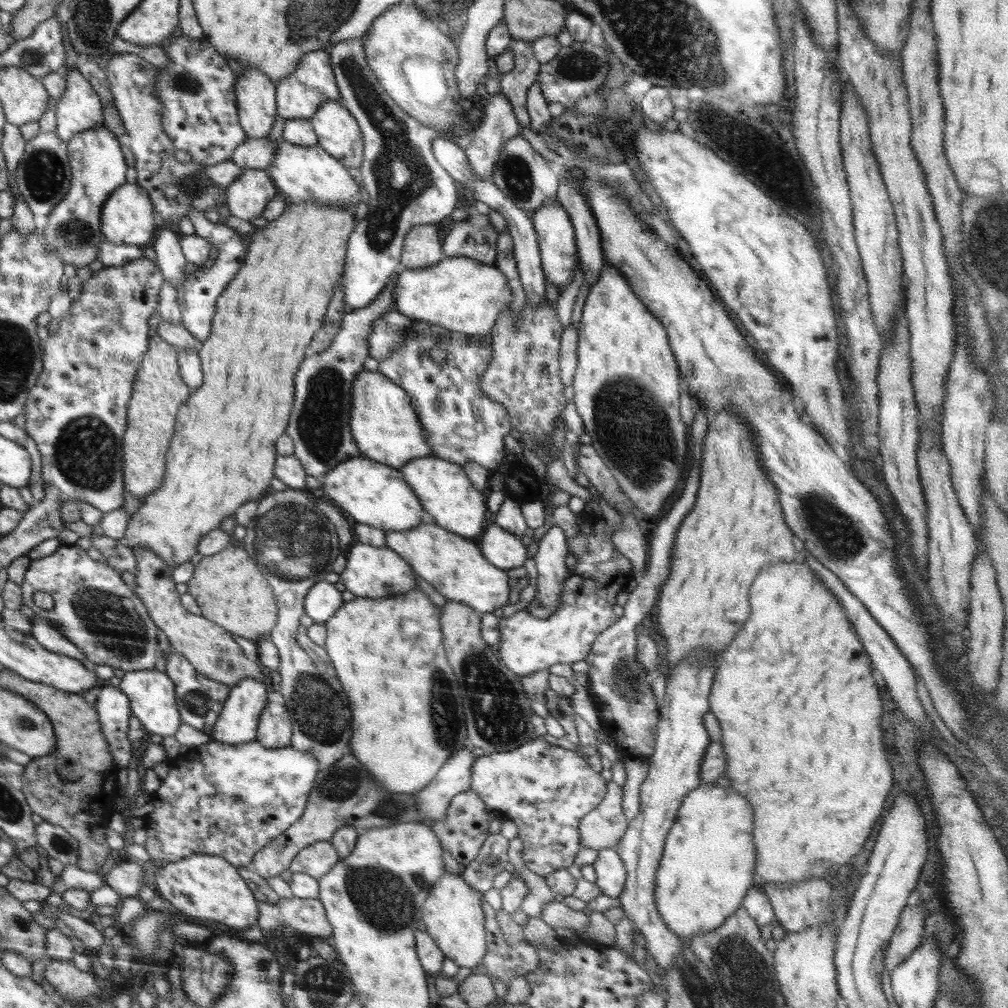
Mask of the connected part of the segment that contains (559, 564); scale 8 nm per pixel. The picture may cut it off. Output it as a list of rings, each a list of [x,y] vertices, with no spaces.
[[[552,525],[539,540],[538,552],[534,556],[538,582],[536,594],[528,608],[532,617],[548,619],[557,611],[559,596],[569,575],[569,568],[564,563],[568,554],[567,538],[563,528]]]

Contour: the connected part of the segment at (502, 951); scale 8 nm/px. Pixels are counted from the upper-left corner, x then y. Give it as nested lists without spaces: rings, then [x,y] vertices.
[[[485,902],[483,913],[487,951],[480,965],[489,976],[495,976],[508,986],[513,978],[532,972],[540,964],[536,947],[526,940],[517,946],[508,944],[500,932],[497,911]]]

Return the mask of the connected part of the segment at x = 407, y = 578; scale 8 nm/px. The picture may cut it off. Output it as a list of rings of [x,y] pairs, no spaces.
[[[357,541],[348,550],[346,565],[339,574],[339,580],[344,583],[345,590],[352,592],[356,598],[370,598],[374,601],[398,596],[418,587],[412,567],[397,552],[386,545],[376,547]]]

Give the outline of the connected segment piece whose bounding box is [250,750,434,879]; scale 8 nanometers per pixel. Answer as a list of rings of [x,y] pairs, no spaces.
[[[346,750],[346,755],[340,761],[318,771],[302,816],[257,852],[250,867],[265,879],[279,876],[284,870],[289,870],[297,852],[318,841],[330,840],[343,826],[352,825],[363,832],[370,828],[389,827],[398,822],[432,824],[434,820],[429,820],[417,812],[419,805],[413,801],[414,795],[414,792],[387,792],[373,781],[367,770],[358,763],[357,758]]]

